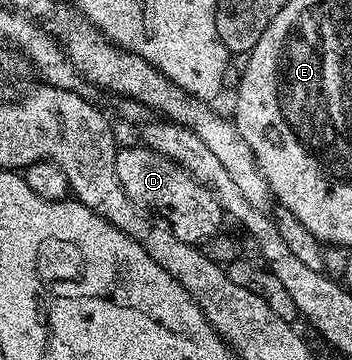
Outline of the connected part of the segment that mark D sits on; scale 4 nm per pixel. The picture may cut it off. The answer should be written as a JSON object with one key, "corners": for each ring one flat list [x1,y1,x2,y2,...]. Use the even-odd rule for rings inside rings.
{"corners":[[135,145,116,151,116,171,126,196,145,211,165,218,178,240,204,244,221,233,223,226,220,225,226,222,226,215,216,197,166,156,154,152,146,145]]}

